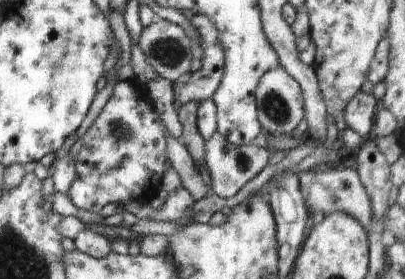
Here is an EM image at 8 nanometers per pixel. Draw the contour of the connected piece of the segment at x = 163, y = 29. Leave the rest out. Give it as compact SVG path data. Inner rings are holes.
M155 18L142 30L137 44L160 78L173 82L183 73L192 73L190 39L179 25Z

